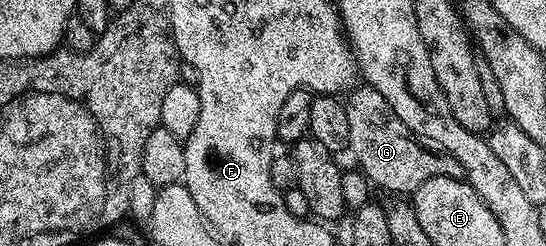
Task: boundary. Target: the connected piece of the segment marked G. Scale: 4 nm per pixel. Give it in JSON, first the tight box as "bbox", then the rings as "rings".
{"bbox":[346,85,464,197],"rings":[[[364,85],[353,90],[348,97],[349,99],[346,99],[346,118],[350,124],[348,151],[360,162],[357,163],[359,170],[364,172],[373,188],[380,190],[381,187],[384,191],[396,191],[392,193],[404,197],[418,190],[426,181],[430,181],[430,177],[464,179],[462,165],[458,165],[454,156],[441,153],[417,139],[406,129],[406,125],[402,125],[398,113],[390,109],[386,97],[382,97],[378,89]]]}

